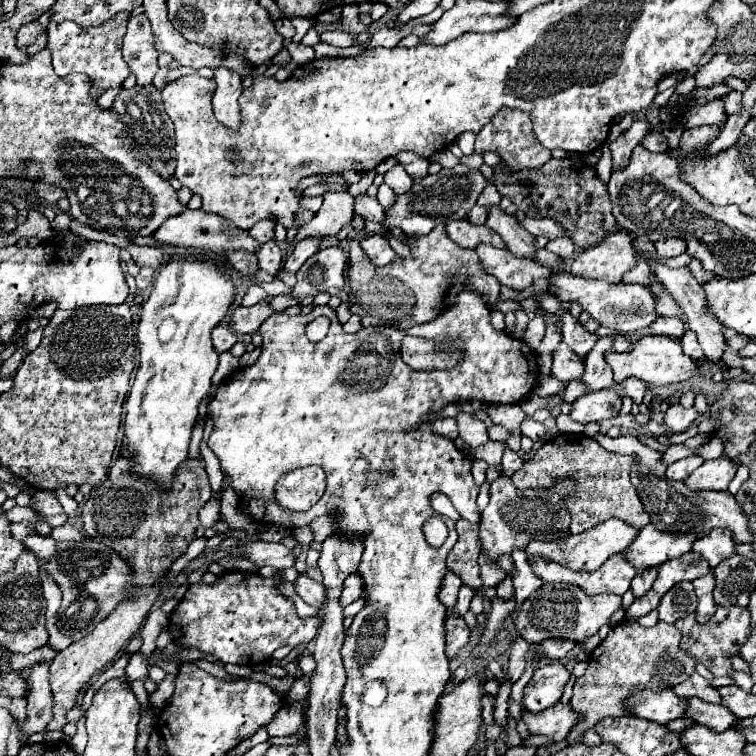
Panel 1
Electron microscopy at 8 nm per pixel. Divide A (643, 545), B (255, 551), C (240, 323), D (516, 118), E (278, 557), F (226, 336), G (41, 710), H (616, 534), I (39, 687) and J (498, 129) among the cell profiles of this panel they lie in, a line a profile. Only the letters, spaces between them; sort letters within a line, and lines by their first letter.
A
B E
C
D J
F
G I
H

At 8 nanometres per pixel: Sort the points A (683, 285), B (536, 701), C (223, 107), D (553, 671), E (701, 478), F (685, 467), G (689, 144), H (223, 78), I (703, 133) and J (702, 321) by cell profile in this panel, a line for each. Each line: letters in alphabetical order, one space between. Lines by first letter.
A J
B D
C H
E
F
G I

